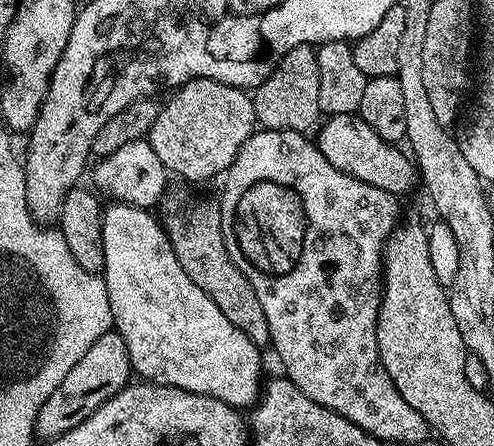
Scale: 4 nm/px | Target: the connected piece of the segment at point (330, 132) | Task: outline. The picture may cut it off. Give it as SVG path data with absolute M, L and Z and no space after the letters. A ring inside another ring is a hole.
M353 113L327 116L317 130L316 144L336 171L352 175L372 187L380 187L395 195L410 193L419 184L418 170L409 152L398 150L397 144L386 141ZM326 121L326 122L325 122ZM322 129L322 130L321 130ZM319 132L319 133L318 133Z

